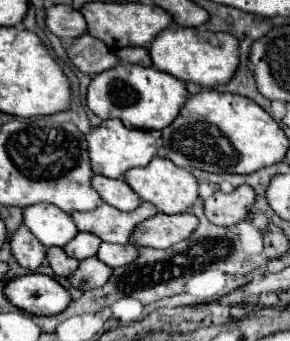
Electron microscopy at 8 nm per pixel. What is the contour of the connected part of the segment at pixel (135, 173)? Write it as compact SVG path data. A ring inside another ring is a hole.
M156 156L144 168L130 168L130 172L124 174L124 180L140 196L140 200L154 204L158 208L158 212L164 212L164 214L186 212L194 204L194 200L198 198L198 182L196 182L196 178L188 170L176 166L168 158L158 158Z

